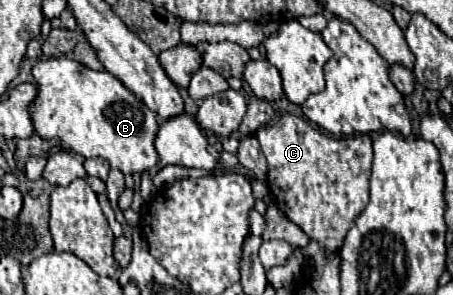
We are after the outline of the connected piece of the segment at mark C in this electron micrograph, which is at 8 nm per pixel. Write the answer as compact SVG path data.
M285 114L275 124L259 128L257 140L267 158L267 184L275 206L309 238L325 250L335 252L359 216L359 210L367 206L367 174L373 160L371 138L367 134L331 138L303 118Z

